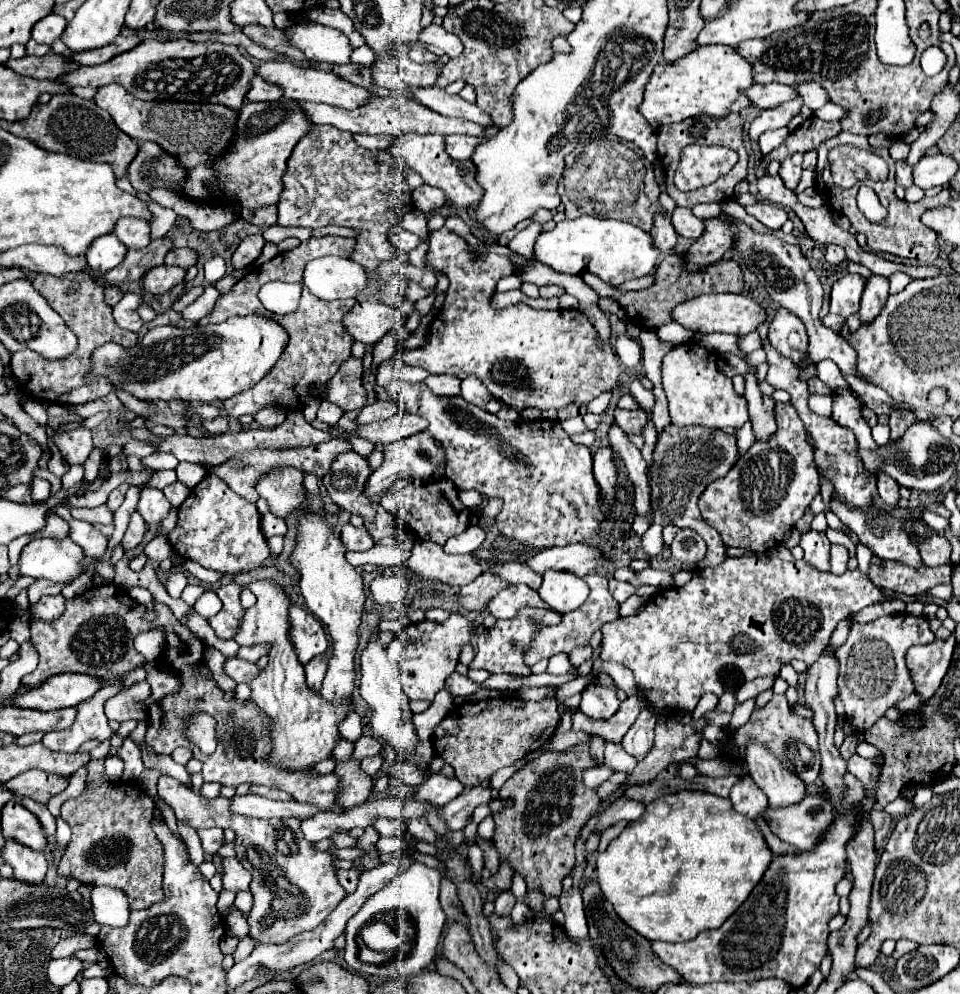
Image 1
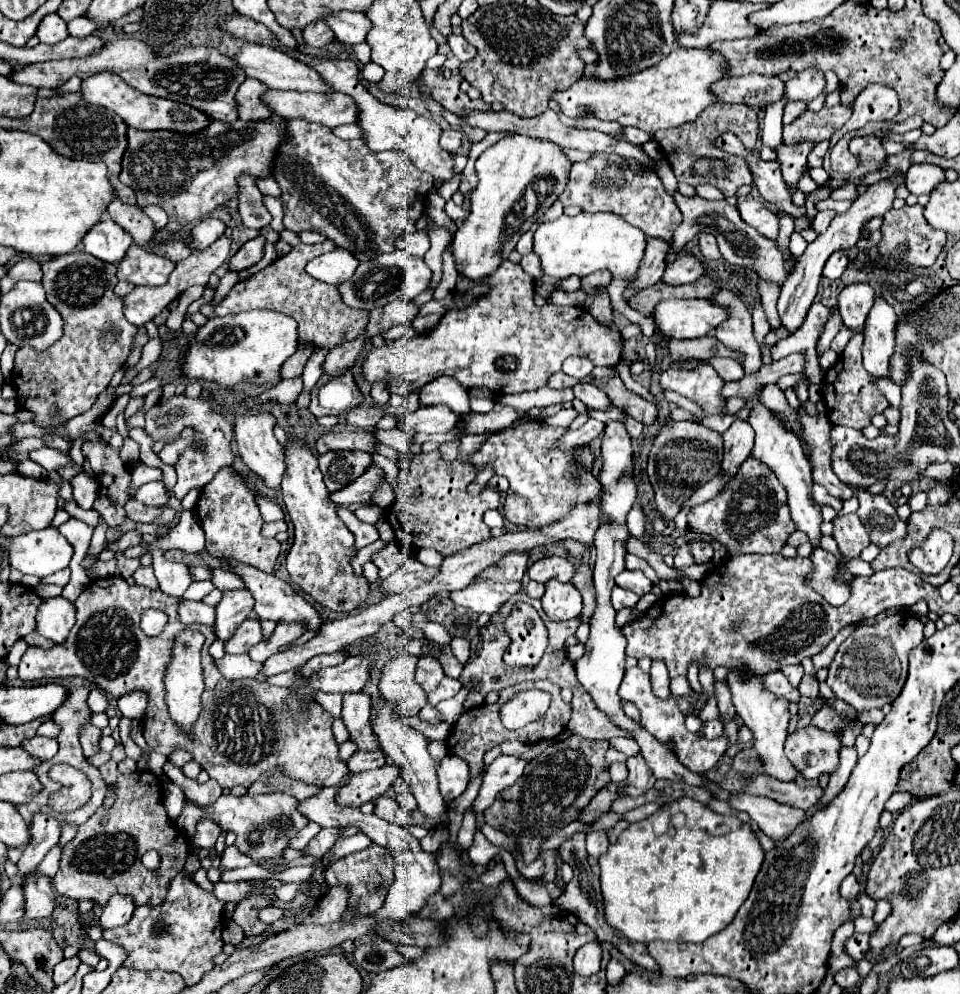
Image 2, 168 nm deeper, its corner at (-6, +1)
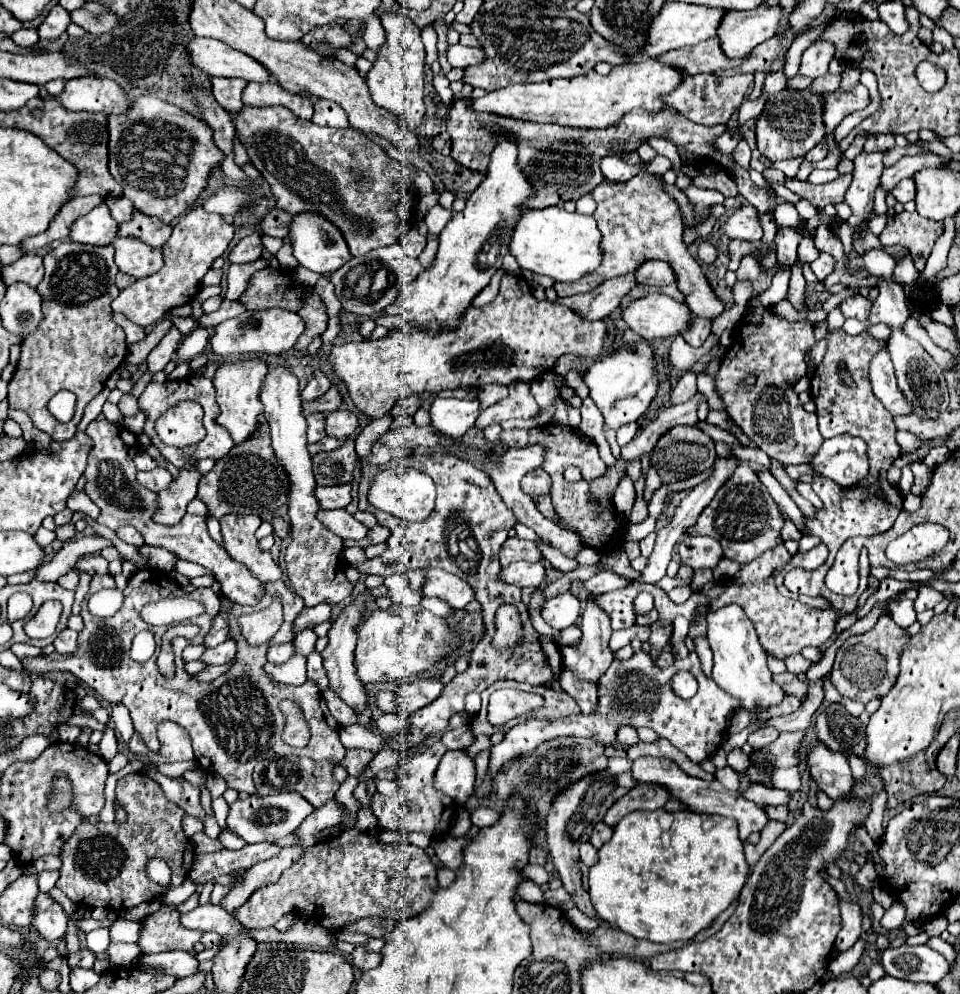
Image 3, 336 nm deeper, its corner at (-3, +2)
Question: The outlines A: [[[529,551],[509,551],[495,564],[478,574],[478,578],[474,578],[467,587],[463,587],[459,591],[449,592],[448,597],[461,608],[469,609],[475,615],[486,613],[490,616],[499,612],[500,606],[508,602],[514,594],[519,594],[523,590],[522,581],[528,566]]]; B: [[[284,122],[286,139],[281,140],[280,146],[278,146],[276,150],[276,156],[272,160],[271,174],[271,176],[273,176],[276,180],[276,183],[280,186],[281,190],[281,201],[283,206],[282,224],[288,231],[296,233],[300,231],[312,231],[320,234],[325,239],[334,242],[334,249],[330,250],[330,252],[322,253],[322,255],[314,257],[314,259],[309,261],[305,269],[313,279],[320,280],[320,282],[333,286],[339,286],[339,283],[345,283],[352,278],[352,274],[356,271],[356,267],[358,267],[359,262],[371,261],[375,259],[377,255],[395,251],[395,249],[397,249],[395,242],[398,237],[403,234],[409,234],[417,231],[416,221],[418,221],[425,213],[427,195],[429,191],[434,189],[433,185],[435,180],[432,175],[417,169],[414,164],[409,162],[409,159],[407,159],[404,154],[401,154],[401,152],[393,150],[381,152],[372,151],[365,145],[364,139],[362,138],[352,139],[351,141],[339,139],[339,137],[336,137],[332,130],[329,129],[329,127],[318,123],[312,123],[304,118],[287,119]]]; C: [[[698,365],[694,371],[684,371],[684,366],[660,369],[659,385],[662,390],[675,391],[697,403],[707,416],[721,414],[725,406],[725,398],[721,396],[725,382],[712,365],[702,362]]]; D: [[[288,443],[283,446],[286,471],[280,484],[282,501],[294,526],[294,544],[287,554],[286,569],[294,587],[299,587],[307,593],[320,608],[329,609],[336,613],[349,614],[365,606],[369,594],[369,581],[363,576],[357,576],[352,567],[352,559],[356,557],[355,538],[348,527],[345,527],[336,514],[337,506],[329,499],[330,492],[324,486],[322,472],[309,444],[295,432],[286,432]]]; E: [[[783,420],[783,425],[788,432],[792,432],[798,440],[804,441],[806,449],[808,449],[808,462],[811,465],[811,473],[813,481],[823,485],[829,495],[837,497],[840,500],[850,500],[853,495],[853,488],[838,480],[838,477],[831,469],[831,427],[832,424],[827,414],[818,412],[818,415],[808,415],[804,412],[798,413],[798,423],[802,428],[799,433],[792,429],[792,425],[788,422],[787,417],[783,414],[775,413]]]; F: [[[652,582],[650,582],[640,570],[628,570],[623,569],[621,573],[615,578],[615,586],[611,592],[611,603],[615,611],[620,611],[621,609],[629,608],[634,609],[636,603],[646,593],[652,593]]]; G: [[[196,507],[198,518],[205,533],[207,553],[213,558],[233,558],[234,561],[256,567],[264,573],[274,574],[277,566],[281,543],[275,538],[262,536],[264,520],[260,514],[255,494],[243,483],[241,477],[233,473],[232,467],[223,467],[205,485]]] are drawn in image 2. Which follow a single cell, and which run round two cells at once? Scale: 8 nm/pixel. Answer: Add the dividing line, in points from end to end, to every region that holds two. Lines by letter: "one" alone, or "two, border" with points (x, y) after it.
A: two, border (478, 578), (489, 578), (492, 581), (519, 582)
B: two, border (335, 246), (347, 249), (359, 261)
C: one
D: one
E: one
F: two, border (615, 586), (627, 588), (640, 597)
G: one

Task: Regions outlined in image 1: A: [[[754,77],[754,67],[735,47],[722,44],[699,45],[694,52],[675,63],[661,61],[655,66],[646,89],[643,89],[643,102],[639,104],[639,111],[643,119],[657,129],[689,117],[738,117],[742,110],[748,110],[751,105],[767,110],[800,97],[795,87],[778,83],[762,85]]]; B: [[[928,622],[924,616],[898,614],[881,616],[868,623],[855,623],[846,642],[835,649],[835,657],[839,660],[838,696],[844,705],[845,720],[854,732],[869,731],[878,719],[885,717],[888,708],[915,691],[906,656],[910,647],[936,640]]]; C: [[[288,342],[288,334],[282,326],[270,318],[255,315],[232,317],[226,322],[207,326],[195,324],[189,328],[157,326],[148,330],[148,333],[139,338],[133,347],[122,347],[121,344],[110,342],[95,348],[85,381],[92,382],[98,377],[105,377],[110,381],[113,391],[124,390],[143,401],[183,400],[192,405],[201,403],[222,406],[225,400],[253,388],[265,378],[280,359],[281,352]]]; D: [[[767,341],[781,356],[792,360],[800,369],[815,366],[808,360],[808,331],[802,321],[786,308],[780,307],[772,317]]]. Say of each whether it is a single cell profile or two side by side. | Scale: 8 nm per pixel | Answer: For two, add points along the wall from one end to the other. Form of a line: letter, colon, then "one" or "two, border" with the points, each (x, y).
A: two, border (756, 83), (752, 84), (745, 91), (746, 97), (751, 104)
B: one
C: one
D: one

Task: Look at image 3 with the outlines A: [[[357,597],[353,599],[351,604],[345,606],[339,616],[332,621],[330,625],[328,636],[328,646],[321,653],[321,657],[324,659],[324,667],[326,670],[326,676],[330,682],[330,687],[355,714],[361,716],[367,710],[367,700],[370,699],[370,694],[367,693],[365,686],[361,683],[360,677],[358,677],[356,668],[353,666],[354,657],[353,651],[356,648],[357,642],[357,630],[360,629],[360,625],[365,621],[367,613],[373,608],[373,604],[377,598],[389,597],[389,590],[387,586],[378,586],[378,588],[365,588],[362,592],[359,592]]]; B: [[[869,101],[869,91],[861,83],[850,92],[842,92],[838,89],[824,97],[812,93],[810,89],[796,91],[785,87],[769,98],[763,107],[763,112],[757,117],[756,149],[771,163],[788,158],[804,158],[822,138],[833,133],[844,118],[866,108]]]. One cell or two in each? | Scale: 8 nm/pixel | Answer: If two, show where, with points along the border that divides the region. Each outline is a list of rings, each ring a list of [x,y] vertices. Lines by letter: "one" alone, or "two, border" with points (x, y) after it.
A: one
B: two, border (823, 97), (821, 102), (821, 120), (826, 134)

